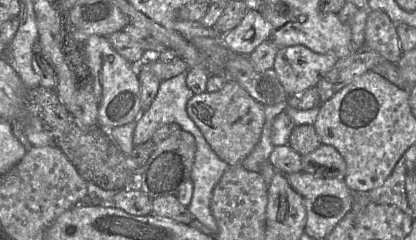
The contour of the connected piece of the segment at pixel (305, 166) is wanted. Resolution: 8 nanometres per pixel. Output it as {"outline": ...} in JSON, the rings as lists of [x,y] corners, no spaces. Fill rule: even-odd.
{"outline":[[[321,144],[315,151],[302,156],[302,171],[315,176],[342,179],[346,175],[346,163],[341,154],[330,145]]]}

